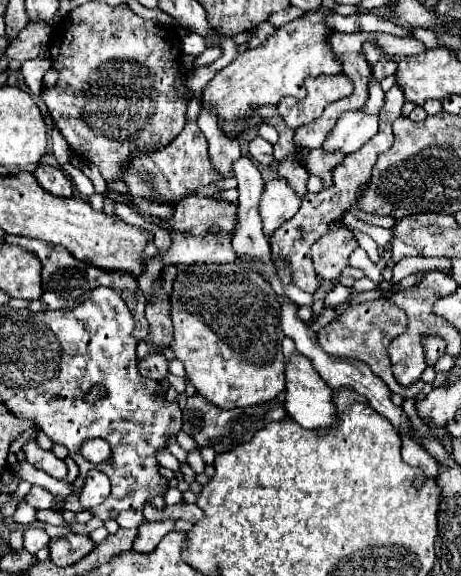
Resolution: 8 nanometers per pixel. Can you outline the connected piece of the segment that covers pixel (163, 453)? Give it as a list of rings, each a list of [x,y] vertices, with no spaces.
[[[160,449],[160,451],[156,453],[156,459],[158,459],[158,463],[160,463],[162,467],[168,467],[168,469],[172,469],[172,471],[178,471],[178,459],[176,459],[168,449]]]

